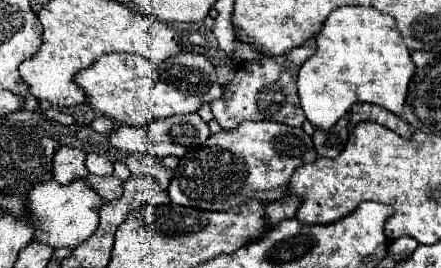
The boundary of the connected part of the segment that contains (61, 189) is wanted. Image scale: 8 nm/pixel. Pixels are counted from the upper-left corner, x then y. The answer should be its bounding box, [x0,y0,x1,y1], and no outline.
[26,179,102,249]

